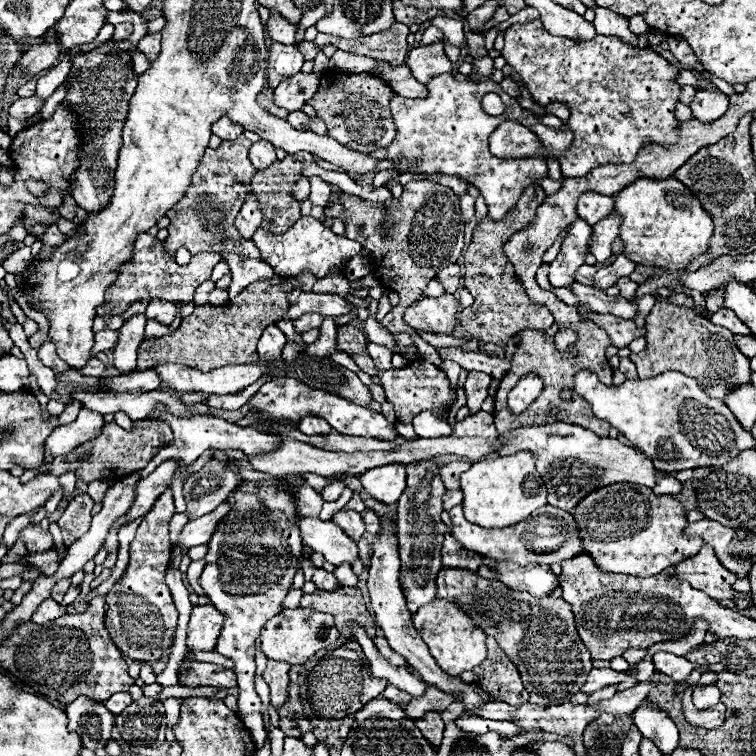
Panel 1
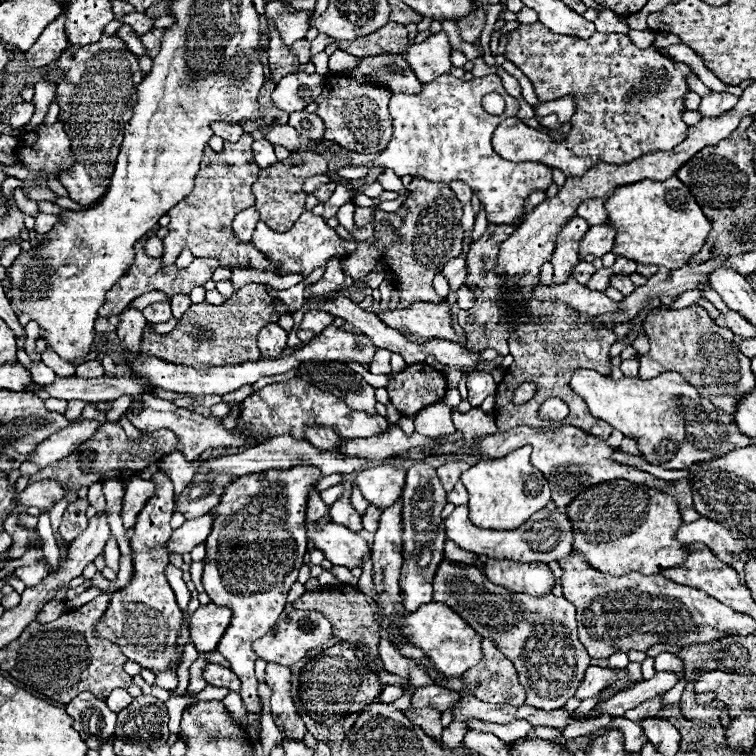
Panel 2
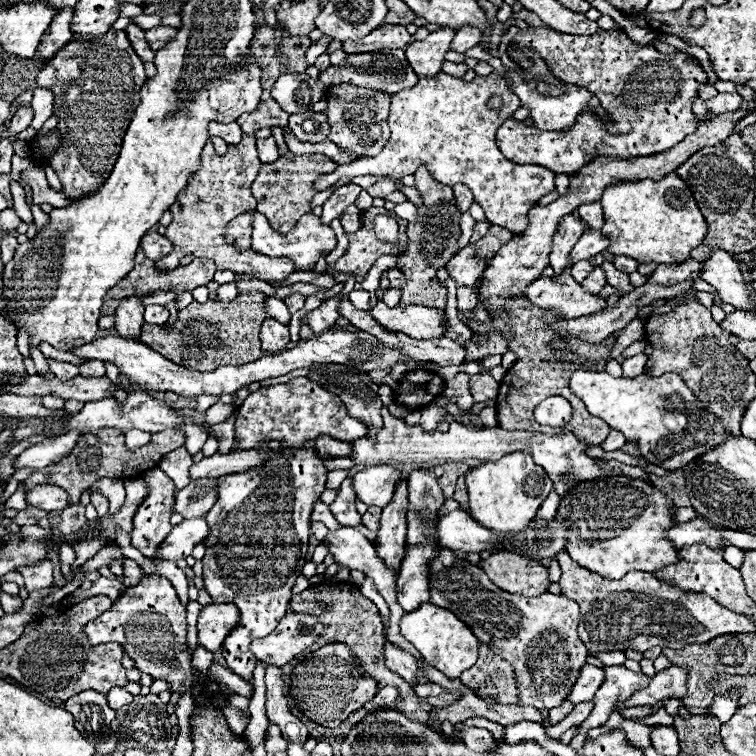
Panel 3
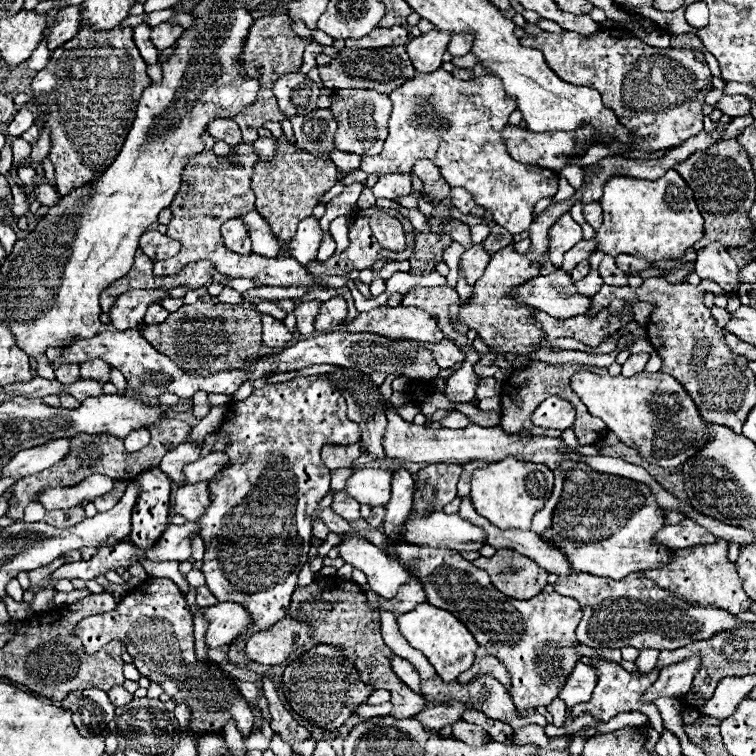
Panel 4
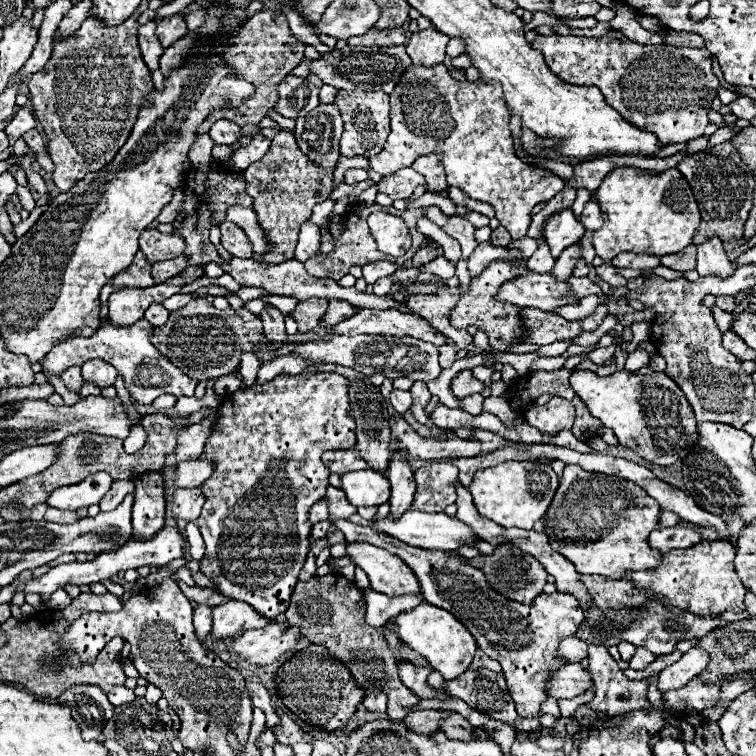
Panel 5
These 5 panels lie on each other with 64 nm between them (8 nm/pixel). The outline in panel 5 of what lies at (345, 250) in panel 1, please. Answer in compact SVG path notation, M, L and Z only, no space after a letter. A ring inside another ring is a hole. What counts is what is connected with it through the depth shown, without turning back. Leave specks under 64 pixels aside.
M230 208L226 218L230 222L234 222L234 224L240 224L240 228L244 228L244 232L248 234L248 238L254 244L254 252L256 254L272 252L272 244L268 242L266 234L264 234L258 218L256 218L256 212L252 208ZM306 220L300 226L298 244L296 244L296 260L306 262L308 258L318 254L318 248L320 248L320 228L312 220Z

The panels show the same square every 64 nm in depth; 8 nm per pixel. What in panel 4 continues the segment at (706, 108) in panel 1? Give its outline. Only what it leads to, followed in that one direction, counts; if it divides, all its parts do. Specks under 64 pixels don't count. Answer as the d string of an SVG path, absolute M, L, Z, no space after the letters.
M740 94L738 96L722 96L714 108L718 108L722 114L732 116L732 118L750 114L750 102L746 96L740 96Z

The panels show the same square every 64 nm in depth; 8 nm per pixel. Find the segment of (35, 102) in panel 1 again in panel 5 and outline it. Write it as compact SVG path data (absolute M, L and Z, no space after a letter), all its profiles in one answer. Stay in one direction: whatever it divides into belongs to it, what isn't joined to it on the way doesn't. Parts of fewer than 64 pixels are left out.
M20 108L18 112L16 112L16 116L10 120L10 124L8 124L8 128L4 130L10 138L20 138L24 132L28 132L28 130L32 130L36 126L36 118L34 118L34 114L30 112L30 110L26 110L26 108Z

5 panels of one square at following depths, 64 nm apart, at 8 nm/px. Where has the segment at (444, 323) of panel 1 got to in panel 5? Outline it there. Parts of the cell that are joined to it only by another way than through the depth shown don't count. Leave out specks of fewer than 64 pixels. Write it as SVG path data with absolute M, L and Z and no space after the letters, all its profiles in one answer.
M362 308L352 318L330 326L332 334L374 334L374 336L412 336L424 342L432 342L436 346L446 344L446 338L422 316L416 312L402 312L396 308L388 310L374 310L374 308Z

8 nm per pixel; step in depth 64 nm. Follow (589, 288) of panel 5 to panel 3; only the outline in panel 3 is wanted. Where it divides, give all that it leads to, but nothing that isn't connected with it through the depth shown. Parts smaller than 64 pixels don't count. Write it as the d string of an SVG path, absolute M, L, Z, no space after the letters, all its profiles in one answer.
M600 266L595 267L594 270L589 274L588 278L582 282L582 288L584 288L584 290L594 293L599 293L605 285L605 273Z

